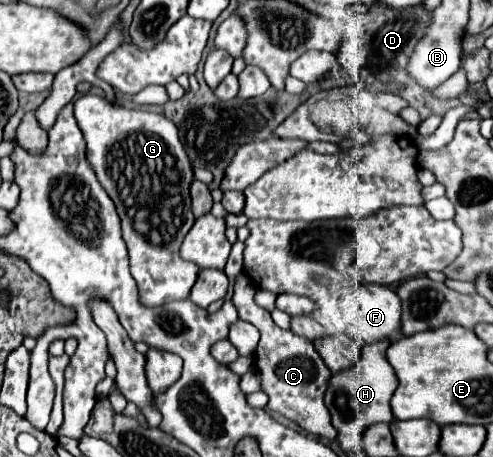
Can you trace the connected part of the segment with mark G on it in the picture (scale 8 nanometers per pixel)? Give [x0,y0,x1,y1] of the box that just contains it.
[74,93,198,307]

